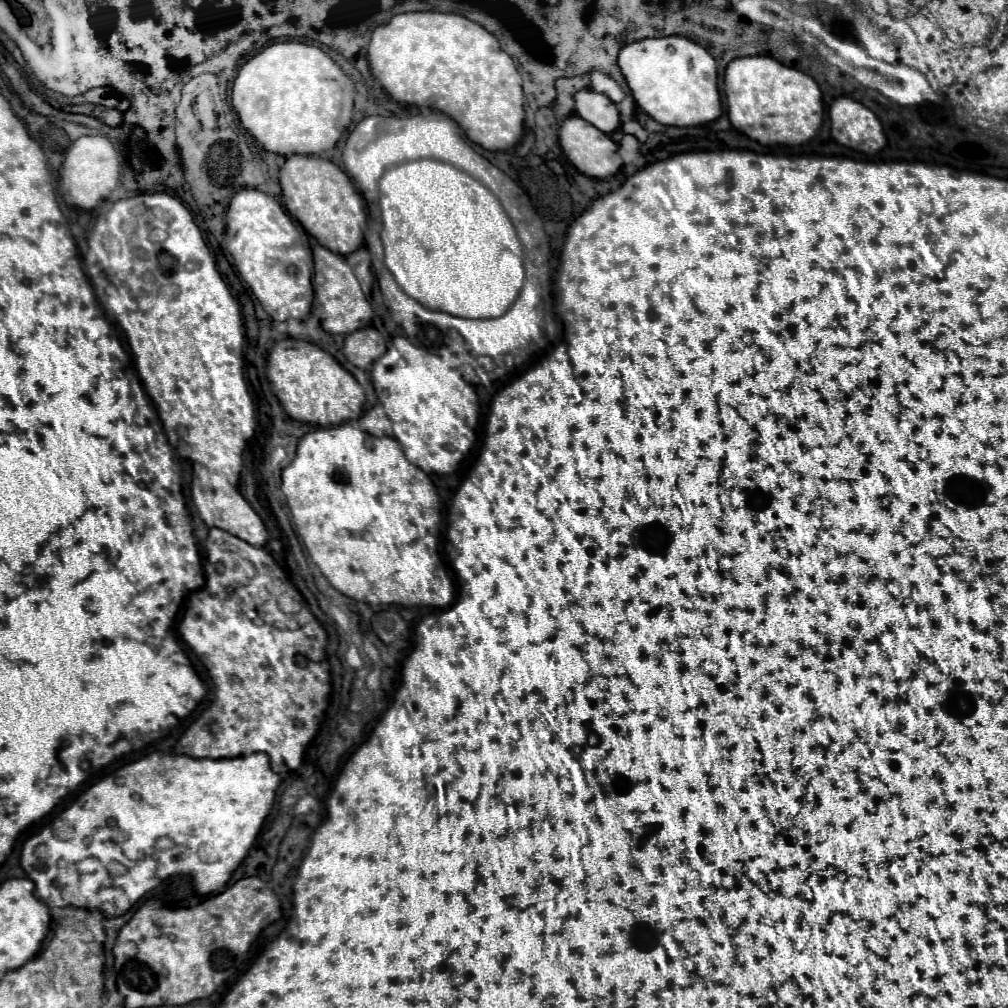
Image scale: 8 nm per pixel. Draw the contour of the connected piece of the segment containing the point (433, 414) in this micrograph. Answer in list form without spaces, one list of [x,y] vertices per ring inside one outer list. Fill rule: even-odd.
[[[394,337],[392,347],[372,367],[372,385],[378,395],[376,405],[382,403],[384,413],[392,421],[394,437],[402,445],[408,461],[426,473],[438,473],[438,475],[454,473],[460,461],[464,459],[464,455],[470,451],[472,443],[476,441],[476,433],[472,425],[474,421],[478,421],[479,410],[476,391],[472,389],[472,385],[462,379],[460,371],[444,365],[444,361],[438,355],[414,347],[406,337]]]

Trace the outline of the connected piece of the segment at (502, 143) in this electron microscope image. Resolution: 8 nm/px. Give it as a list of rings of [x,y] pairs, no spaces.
[[[402,13],[394,15],[386,25],[374,29],[368,63],[372,75],[382,83],[388,95],[406,105],[430,107],[450,115],[470,141],[488,151],[506,151],[518,143],[524,129],[524,95],[522,77],[516,71],[510,55],[502,51],[498,39],[482,25],[456,13]]]

